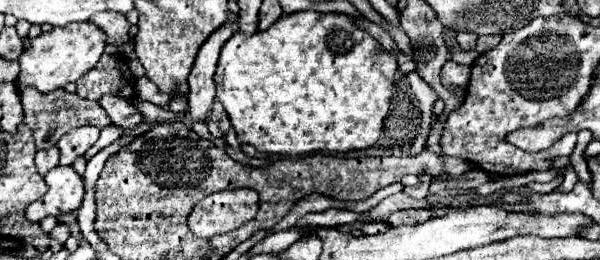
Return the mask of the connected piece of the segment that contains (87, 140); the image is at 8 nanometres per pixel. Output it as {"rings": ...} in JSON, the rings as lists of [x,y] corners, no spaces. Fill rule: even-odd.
{"rings":[[[83,126],[61,136],[61,140],[57,142],[61,150],[61,164],[71,166],[97,142],[97,138],[99,138],[99,128],[91,128],[91,126]]]}

